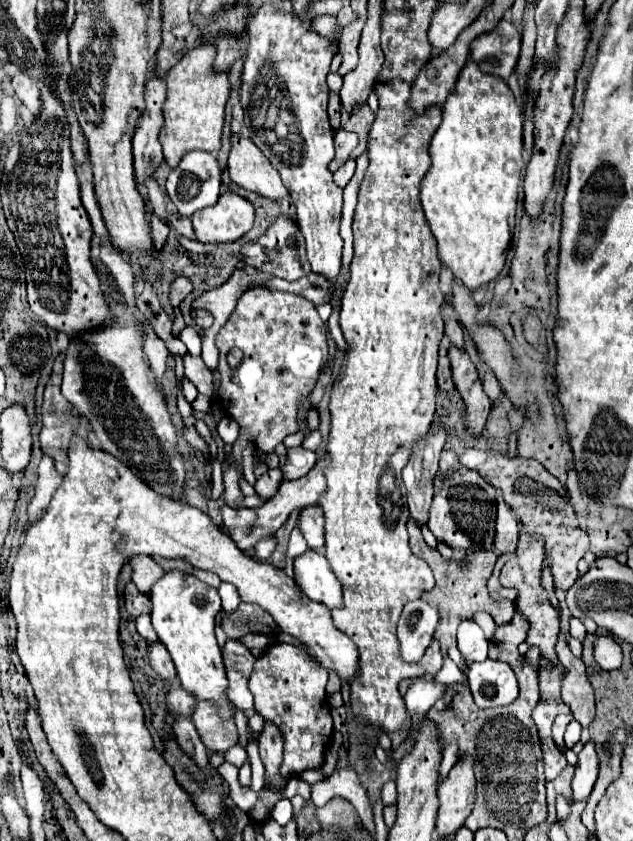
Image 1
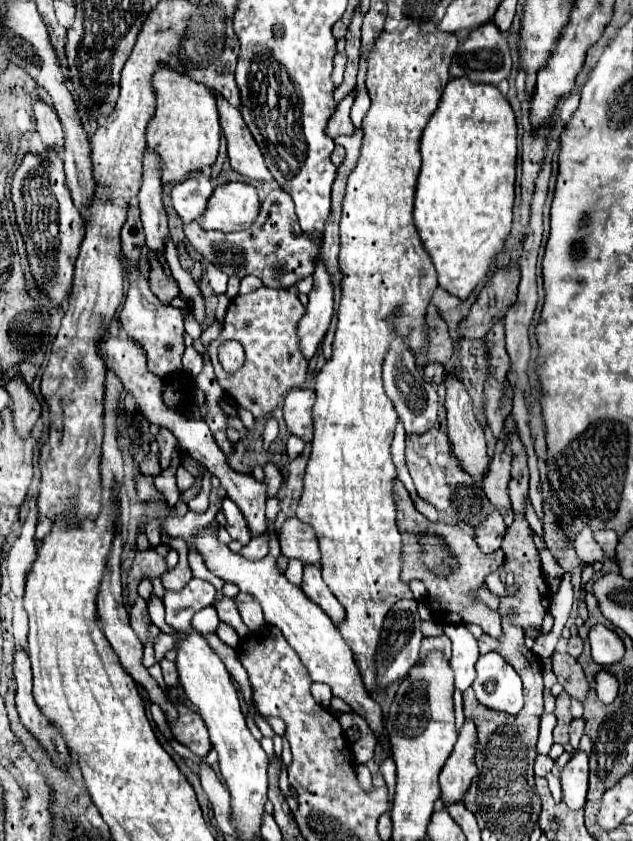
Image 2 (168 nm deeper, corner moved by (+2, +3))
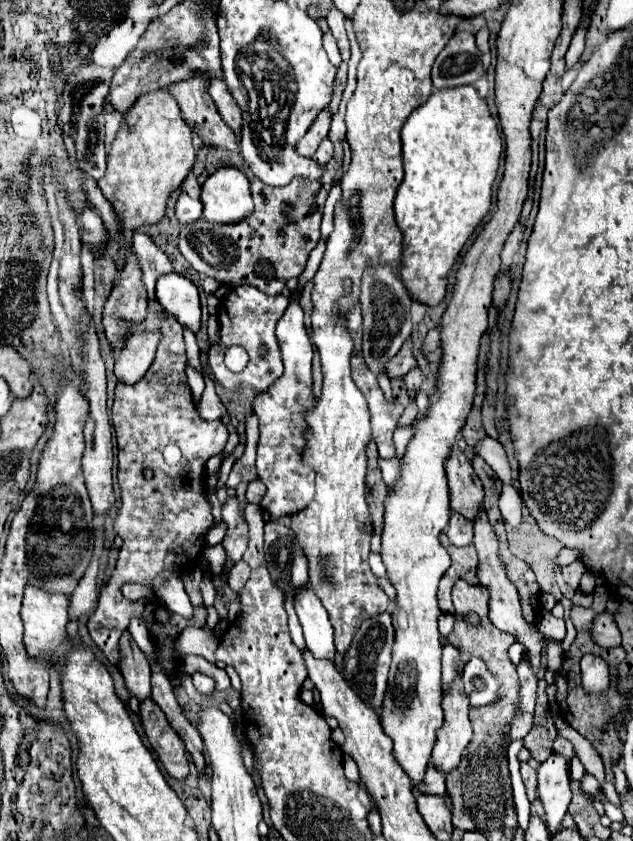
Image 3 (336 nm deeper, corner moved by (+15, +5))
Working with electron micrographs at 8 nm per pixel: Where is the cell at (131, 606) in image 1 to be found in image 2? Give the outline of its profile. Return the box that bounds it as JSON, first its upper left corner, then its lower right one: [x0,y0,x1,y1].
[130,596,150,642]

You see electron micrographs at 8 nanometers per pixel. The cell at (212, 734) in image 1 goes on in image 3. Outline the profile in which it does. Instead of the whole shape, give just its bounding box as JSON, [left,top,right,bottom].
[141,700,189,780]

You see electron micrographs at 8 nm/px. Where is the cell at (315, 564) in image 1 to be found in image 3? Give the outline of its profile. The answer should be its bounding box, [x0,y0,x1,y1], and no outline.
[295,588,335,660]

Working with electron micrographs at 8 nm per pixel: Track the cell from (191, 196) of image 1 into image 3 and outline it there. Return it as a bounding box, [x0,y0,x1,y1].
[175,192,203,224]

